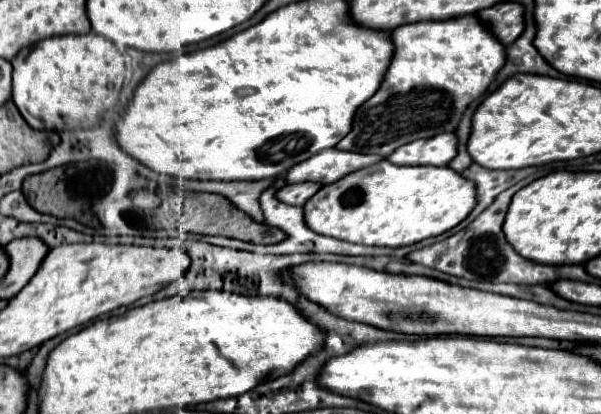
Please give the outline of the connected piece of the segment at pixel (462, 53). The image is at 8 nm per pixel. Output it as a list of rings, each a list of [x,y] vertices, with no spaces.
[[[458,16],[456,20],[406,24],[392,30],[390,38],[394,44],[394,54],[386,70],[386,76],[378,92],[358,108],[352,130],[336,144],[338,150],[376,154],[388,158],[396,148],[408,142],[432,138],[442,132],[454,132],[466,106],[486,92],[496,72],[504,66],[504,46],[480,24],[476,16]]]

